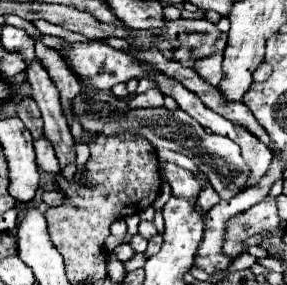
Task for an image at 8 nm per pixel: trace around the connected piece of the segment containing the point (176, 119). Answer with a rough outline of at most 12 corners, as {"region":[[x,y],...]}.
{"region":[[90,90],[74,116],[90,134],[138,132],[186,154],[222,200],[246,188],[238,144],[182,110],[132,110]]}

